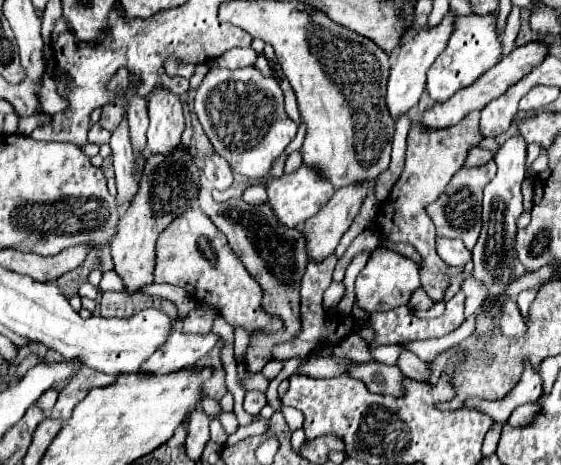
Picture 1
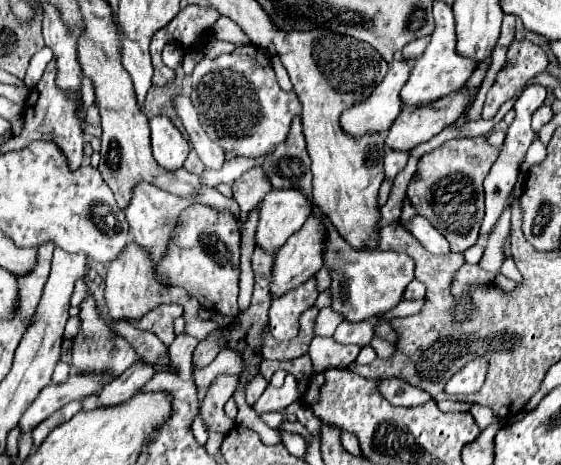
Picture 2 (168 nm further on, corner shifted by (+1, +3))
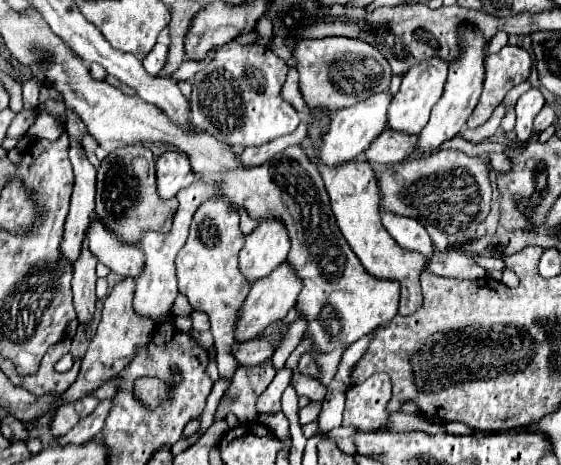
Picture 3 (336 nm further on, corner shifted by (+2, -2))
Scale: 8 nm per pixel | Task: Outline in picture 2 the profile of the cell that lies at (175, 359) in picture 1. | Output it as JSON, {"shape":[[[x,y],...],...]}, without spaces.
{"shape":[[[134,363],[130,369],[126,369],[126,373],[122,373],[122,377],[118,377],[116,381],[112,381],[110,385],[106,385],[102,389],[102,393],[98,395],[98,405],[100,407],[110,407],[110,405],[118,405],[128,401],[130,397],[134,397],[142,385],[146,381],[150,381],[150,377],[154,375],[154,367],[148,363]]]}

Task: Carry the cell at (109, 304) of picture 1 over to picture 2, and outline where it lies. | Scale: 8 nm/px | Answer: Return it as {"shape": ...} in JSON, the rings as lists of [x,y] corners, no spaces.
{"shape":[[[158,305],[158,309],[152,309],[138,321],[130,321],[130,325],[134,325],[136,329],[142,329],[142,331],[152,331],[168,347],[176,337],[172,321],[180,315],[182,315],[180,305]]]}

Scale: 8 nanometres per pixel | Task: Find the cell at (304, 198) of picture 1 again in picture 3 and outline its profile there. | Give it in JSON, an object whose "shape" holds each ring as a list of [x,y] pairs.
{"shape":[[[275,218],[261,220],[253,234],[245,236],[245,244],[239,252],[239,272],[249,284],[269,276],[281,266],[289,252],[289,236],[283,222]]]}

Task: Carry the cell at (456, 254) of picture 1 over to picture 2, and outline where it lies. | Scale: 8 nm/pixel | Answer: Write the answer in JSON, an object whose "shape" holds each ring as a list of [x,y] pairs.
{"shape":[[[414,217],[412,223],[408,223],[410,233],[434,255],[446,255],[450,253],[450,243],[442,237],[442,233],[438,233],[438,229],[434,229],[430,225],[430,221],[426,221],[424,217]]]}

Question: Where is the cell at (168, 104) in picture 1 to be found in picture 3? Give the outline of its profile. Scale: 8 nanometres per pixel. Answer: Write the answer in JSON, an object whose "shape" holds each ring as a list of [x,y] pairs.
{"shape":[[[165,152],[155,162],[155,170],[157,170],[157,194],[163,200],[175,198],[179,190],[187,188],[195,180],[185,154]]]}

